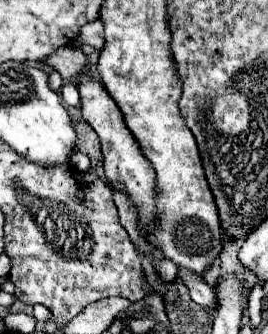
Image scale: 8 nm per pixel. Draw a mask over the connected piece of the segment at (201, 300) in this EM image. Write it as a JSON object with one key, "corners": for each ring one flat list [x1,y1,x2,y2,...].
{"corners":[[180,269,180,271,182,271,182,279,184,279,186,287,190,289,192,301,196,301,200,307,204,307,208,311,214,311,216,309,216,297,214,297,214,291,206,285,206,281,188,269]]}

